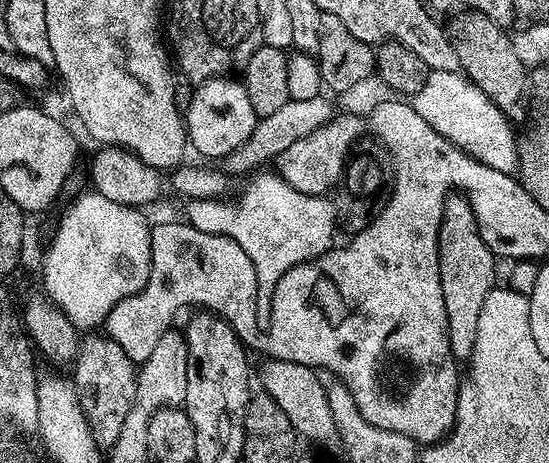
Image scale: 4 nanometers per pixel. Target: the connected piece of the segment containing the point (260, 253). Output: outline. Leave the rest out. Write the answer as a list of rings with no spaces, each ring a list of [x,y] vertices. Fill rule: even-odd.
[[[259,171],[254,177],[259,181],[257,233],[253,233],[255,241],[249,259],[257,271],[257,315],[263,319],[271,311],[271,296],[281,275],[332,248],[337,222],[335,206],[328,198],[310,197],[303,189],[289,187],[275,171]]]

